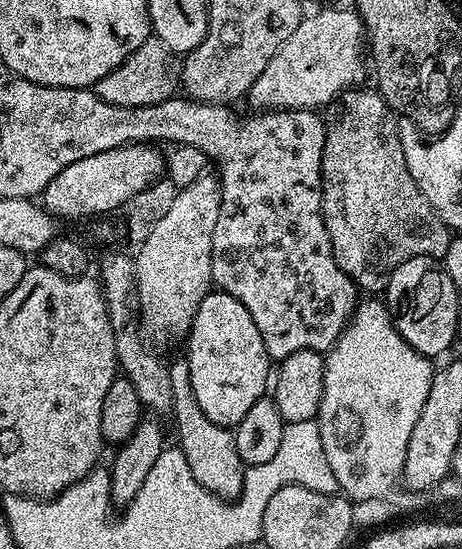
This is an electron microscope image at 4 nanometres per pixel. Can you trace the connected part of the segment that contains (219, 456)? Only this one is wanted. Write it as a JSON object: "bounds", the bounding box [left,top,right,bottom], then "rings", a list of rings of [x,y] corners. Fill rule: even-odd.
{"bounds":[168,357,246,501],"rings":[[[181,357],[174,363],[170,362],[168,369],[173,398],[171,418],[177,426],[177,435],[181,438],[180,449],[187,457],[187,465],[191,465],[191,477],[195,477],[195,481],[203,485],[203,489],[218,495],[220,499],[226,501],[237,499],[241,496],[246,466],[239,457],[234,432],[223,425],[215,425],[215,421],[211,421],[211,417],[207,417],[207,413],[199,409],[199,401],[195,401],[195,389],[191,389],[188,358]]]}

